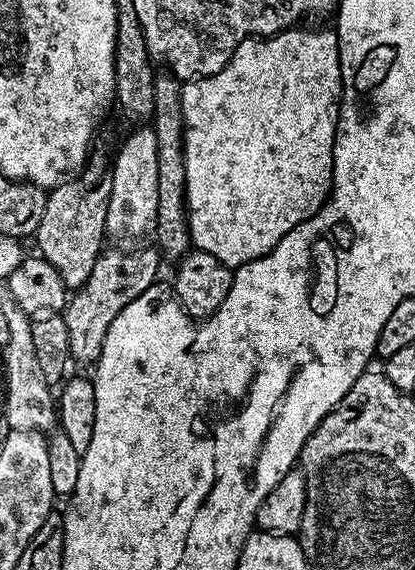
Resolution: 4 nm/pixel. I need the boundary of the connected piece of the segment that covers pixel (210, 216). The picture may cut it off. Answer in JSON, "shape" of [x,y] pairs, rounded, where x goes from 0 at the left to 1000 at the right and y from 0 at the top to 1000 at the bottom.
{"shape":[[[711,46],[687,49],[682,56],[665,58],[663,63],[643,63],[639,67],[605,67],[578,74],[564,82],[559,102],[540,116],[540,123],[530,123],[508,133],[494,133],[480,140],[453,140],[439,151],[439,200],[443,204],[446,228],[439,232],[443,242],[443,277],[448,279],[448,370],[458,382],[458,426],[480,442],[499,442],[511,446],[511,453],[530,453],[530,460],[540,460],[554,472],[576,470],[581,463],[595,463],[610,456],[624,456],[636,446],[646,446],[665,432],[665,425],[675,425],[675,418],[684,418],[684,411],[694,411],[694,404],[704,404],[713,396],[723,396],[723,389],[733,389],[742,382],[752,382],[752,375],[769,372],[795,349],[795,328],[805,323],[805,237],[810,235],[810,221],[814,219],[814,182],[824,175],[824,132],[819,130],[819,95],[814,93],[814,60],[812,54],[786,49],[728,49],[737,46]]]}

